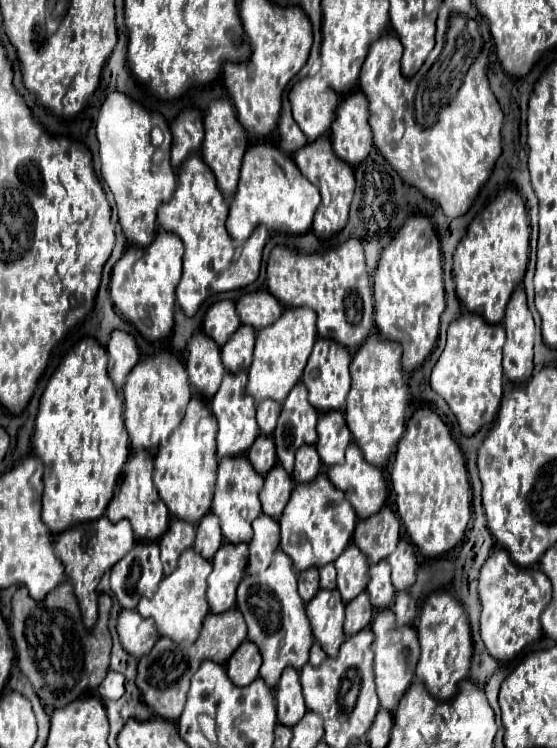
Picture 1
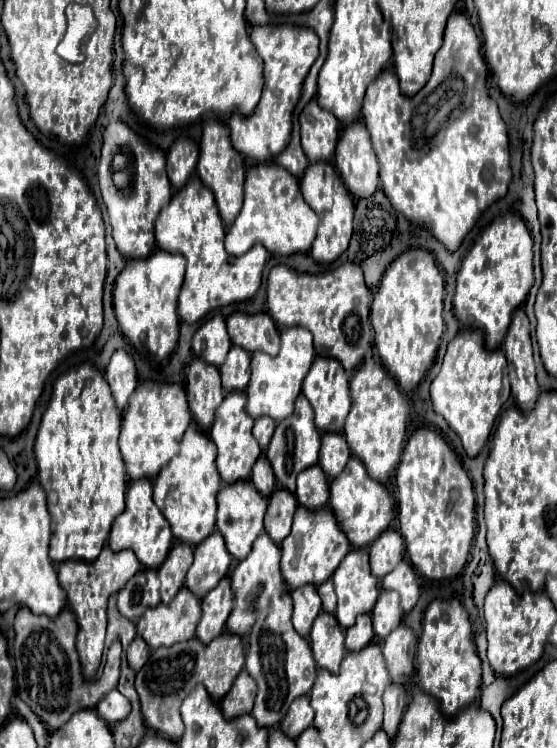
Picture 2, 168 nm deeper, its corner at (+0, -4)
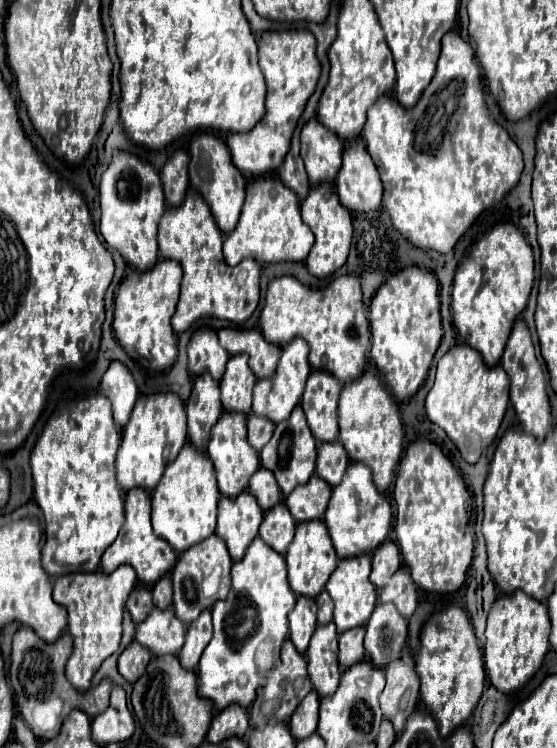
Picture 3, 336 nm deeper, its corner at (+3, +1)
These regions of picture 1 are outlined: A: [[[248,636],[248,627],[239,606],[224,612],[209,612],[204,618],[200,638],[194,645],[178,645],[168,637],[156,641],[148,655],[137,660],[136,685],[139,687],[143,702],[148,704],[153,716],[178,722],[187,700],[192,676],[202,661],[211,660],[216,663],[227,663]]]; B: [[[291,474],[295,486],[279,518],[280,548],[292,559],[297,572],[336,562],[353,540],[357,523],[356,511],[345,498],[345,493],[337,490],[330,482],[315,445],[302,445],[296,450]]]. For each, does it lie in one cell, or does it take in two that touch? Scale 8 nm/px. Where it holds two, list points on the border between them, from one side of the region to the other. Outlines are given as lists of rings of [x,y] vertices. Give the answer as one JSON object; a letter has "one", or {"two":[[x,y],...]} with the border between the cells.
{"A":"one","B":{"two":[[323,469],[310,481],[297,482],[295,484]]}}

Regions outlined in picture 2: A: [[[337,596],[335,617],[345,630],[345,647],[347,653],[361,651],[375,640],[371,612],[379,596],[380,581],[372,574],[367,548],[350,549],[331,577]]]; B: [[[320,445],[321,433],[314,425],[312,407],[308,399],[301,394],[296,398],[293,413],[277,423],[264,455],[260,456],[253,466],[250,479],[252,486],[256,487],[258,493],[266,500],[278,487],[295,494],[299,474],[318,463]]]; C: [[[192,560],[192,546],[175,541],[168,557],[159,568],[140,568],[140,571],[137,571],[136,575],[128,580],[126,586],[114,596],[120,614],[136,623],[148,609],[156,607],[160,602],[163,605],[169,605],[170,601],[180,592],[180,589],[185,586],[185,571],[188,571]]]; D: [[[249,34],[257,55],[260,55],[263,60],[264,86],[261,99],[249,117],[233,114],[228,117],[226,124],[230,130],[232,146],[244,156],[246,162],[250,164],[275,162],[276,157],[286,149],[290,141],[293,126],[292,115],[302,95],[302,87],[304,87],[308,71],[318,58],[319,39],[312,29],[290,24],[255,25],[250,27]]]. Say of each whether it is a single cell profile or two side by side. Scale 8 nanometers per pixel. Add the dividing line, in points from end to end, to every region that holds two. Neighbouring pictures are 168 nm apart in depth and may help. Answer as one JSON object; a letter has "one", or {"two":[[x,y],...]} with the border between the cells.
{"A":{"two":[[370,614],[361,614],[349,627],[344,629]]},"B":{"two":[[264,455],[272,471],[278,486]]},"C":{"two":[[157,568],[156,578],[159,581],[158,592],[161,601]]},"D":"one"}

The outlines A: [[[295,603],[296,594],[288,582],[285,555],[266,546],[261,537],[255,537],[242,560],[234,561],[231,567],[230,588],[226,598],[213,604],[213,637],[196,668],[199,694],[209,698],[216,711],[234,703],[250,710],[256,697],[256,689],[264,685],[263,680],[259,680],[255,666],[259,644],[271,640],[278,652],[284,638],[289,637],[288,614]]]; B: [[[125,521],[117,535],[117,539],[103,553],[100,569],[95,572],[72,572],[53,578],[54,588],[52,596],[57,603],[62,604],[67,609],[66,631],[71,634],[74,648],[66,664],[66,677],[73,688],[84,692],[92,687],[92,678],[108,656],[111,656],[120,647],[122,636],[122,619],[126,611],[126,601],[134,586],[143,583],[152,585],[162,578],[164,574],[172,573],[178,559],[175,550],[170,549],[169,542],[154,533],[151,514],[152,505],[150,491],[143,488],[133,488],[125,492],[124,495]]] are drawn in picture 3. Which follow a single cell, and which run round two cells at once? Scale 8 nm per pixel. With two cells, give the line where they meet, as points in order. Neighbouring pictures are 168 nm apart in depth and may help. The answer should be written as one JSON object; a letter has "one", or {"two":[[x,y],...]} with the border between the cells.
{"A":"one","B":{"two":[[100,569],[108,573],[120,563],[128,563],[134,570],[139,583]]}}

